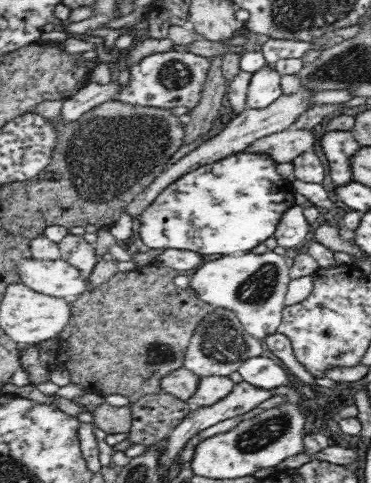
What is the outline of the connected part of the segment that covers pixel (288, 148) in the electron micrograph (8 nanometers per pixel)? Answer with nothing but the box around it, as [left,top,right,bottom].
[240,129,314,163]

